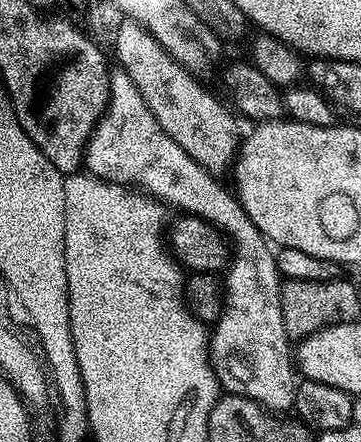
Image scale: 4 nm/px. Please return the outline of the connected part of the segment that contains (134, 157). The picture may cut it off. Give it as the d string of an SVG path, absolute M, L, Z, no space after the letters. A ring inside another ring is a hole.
M112 72L107 110L87 145L85 164L95 173L107 173L112 169L123 177L132 177L135 183L144 181L147 193L167 203L172 201L177 208L183 209L179 211L211 222L228 238L239 237L235 241L235 249L233 245L233 264L226 270L223 313L214 326L219 332L219 357L231 365L231 373L235 373L235 381L247 389L247 397L275 411L290 410L295 404L297 377L293 372L292 358L291 361L287 358L289 342L281 323L281 274L276 254L273 249L271 253L272 246L266 240L257 242L255 249L247 250L247 241L243 236L249 225L242 204L236 198L234 201L213 176L203 177L203 173L199 173L199 177L195 177L195 173L179 173L179 161L187 161L188 157L157 123L131 74ZM203 181L207 181L207 185L203 185Z

